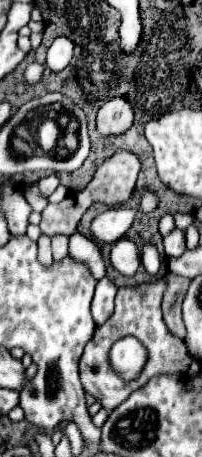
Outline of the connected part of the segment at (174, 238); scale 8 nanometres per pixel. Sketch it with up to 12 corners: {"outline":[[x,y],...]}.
{"outline":[[174,228],[164,236],[166,256],[186,250],[184,230]]}

